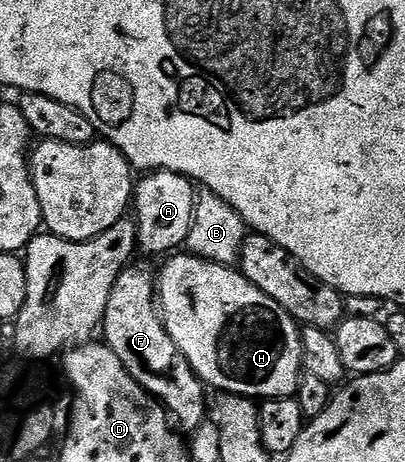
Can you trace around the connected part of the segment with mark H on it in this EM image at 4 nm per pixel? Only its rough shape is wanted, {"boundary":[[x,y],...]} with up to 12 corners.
{"boundary":[[175,253],[162,323],[202,383],[286,400],[302,331],[234,266]]}

